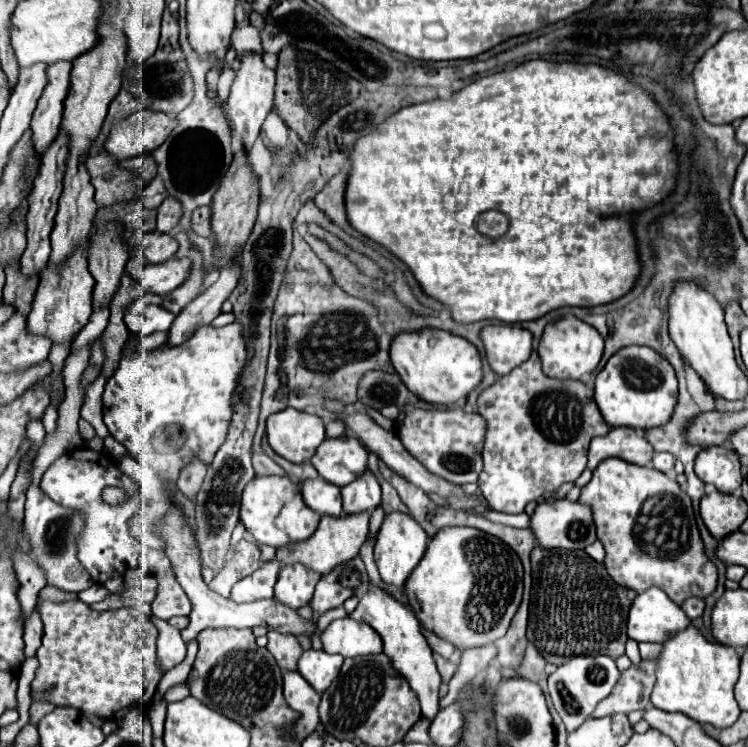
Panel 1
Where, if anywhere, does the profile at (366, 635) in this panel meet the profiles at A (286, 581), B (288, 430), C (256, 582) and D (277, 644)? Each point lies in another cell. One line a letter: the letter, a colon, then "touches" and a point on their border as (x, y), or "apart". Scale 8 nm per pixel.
A: apart
B: apart
C: apart
D: apart

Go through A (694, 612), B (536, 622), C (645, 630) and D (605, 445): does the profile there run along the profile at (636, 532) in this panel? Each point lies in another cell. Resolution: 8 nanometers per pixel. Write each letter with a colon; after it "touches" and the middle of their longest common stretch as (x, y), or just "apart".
A: touches (691, 597)
B: touches (615, 580)
C: touches (662, 591)
D: touches (621, 459)

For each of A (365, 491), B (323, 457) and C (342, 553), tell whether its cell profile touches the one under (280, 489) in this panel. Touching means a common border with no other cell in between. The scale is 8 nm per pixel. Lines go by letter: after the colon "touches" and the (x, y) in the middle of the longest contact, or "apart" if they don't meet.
A: apart
B: apart
C: touches (303, 539)

